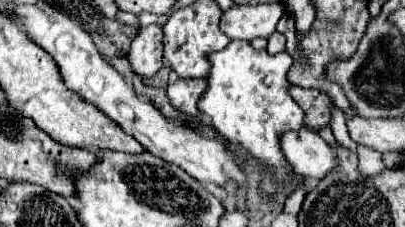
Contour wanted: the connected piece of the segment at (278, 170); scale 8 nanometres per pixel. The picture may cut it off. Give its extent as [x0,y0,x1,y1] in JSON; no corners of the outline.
[197,40,303,194]

